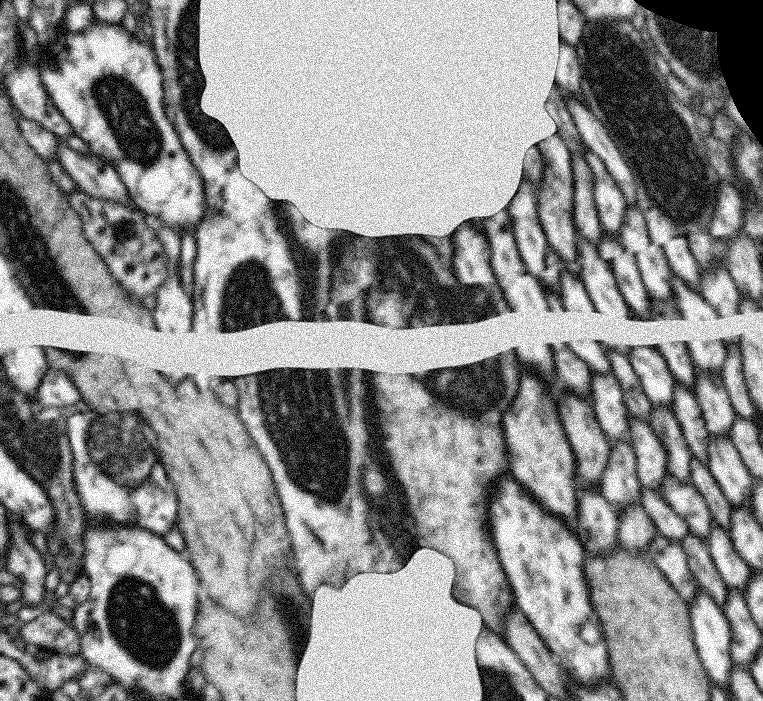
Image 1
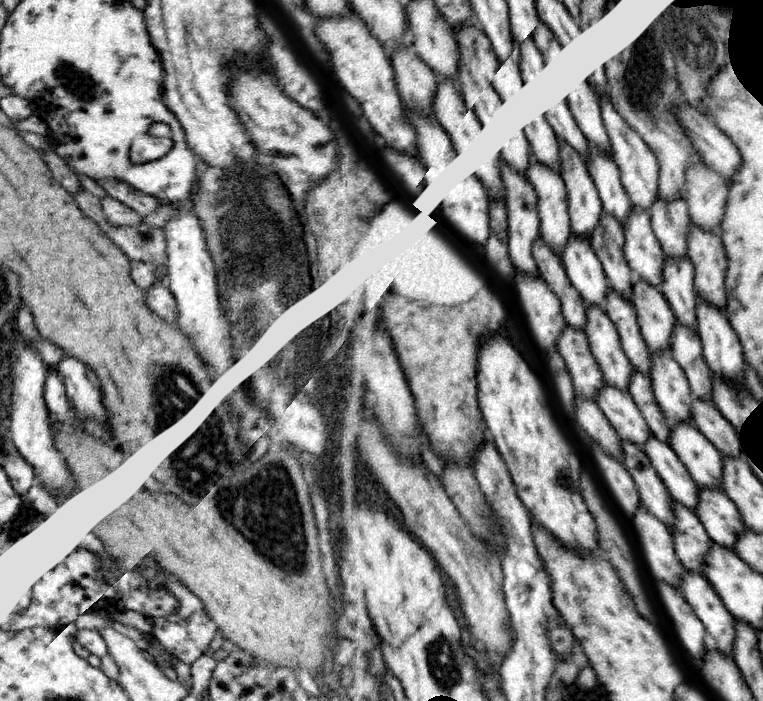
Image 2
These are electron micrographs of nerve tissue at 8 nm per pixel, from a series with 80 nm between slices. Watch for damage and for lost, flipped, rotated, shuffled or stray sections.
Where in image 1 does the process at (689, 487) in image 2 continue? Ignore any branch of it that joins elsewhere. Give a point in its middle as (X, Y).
(736, 573)

